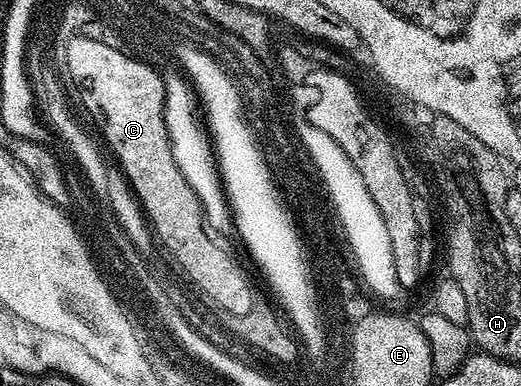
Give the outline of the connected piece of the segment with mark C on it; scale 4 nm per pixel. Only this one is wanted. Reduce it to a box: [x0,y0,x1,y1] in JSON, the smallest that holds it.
[67,36,251,316]

